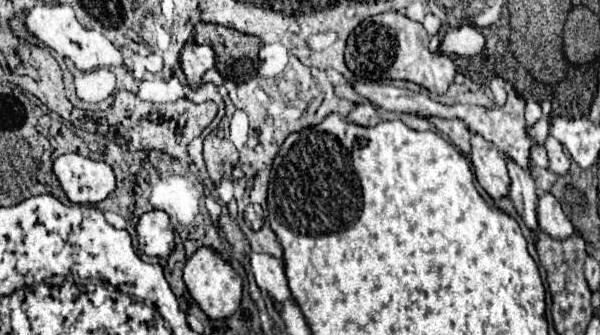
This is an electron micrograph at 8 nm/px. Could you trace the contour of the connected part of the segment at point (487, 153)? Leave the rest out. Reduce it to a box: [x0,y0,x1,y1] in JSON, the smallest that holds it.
[471,133,509,199]

